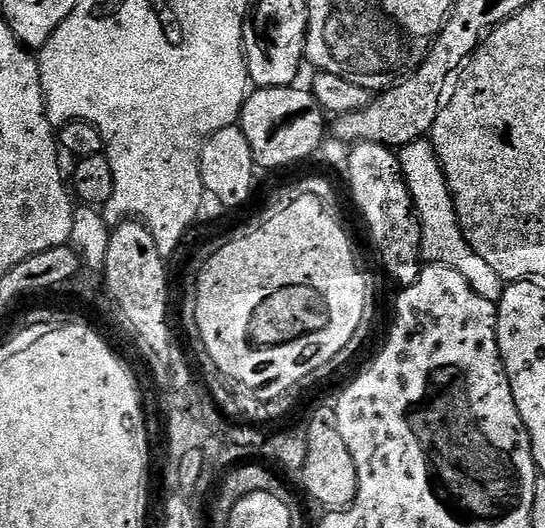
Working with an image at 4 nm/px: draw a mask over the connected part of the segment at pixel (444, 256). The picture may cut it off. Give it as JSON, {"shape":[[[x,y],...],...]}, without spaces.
{"shape":[[[423,139],[401,146],[400,164],[402,178],[406,180],[410,197],[414,201],[418,222],[422,224],[423,262],[452,267],[452,271],[458,271],[477,293],[484,295],[484,299],[497,303],[502,297],[504,282],[500,279],[500,275],[496,275],[496,271],[492,271],[492,267],[488,267],[488,263],[484,263],[484,259],[480,259],[480,255],[476,255],[476,251],[472,251],[468,239],[464,239],[454,200],[442,164],[434,153],[433,144]]]}

